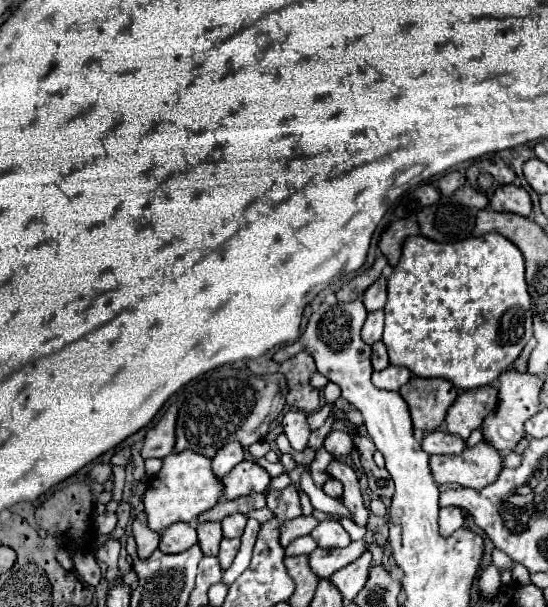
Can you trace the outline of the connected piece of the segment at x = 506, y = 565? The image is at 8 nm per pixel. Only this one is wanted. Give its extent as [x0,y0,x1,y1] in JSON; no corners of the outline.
[492,550,514,572]

